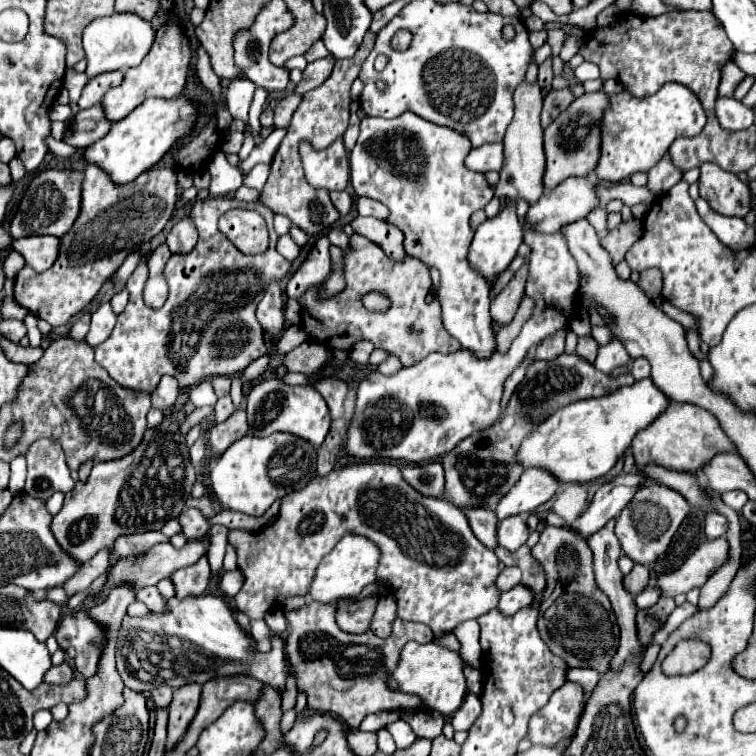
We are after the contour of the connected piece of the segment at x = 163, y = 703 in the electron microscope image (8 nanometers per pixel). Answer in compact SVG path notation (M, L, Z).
M167 685L151 689L151 699L157 707L167 707L171 703L171 697L173 697L173 689L167 687Z

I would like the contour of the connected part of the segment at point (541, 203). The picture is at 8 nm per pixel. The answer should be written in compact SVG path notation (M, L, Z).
M571 177L531 205L527 219L543 233L557 233L563 225L583 219L601 205L597 197L599 185L597 177Z

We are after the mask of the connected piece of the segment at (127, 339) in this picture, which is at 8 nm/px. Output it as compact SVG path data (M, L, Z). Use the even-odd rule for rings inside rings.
M207 197L207 199L209 201L201 201L201 199L195 201L195 205L189 213L191 221L195 223L195 227L199 231L197 245L187 255L173 255L169 259L169 265L165 265L163 273L165 273L165 279L169 285L169 297L167 297L165 305L161 309L151 309L143 301L143 289L145 289L145 283L149 277L145 259L143 259L127 281L127 289L129 289L127 309L119 315L117 325L115 325L113 333L107 337L107 341L103 341L101 345L95 347L95 361L123 387L129 387L135 391L153 391L157 387L161 375L169 373L169 375L177 377L179 387L185 389L189 385L199 383L203 377L241 373L253 359L267 353L267 339L263 337L263 327L259 325L259 321L255 317L255 309L267 289L267 283L281 281L291 267L291 263L285 257L281 257L275 249L279 235L273 229L273 213L263 203L241 203L241 201L233 201L233 199L225 199L225 197L217 197L217 199ZM237 207L253 209L259 215L263 215L263 219L267 221L269 249L265 253L247 257L241 251L237 251L231 243L227 243L227 239L219 233L219 229L217 229L219 215L226 213L229 209L237 209Z

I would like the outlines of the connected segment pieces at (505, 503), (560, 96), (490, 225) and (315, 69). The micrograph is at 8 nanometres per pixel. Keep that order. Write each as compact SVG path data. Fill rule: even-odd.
M545 469L523 471L523 475L515 483L515 487L499 501L499 505L495 509L497 519L533 511L535 507L549 501L557 493L559 485L561 485L561 481L555 481L555 477L551 477L551 473L547 473Z
M551 89L543 99L541 127L547 127L561 111L565 111L573 103L573 93L569 89Z
M515 203L499 211L497 217L487 219L475 231L469 261L483 273L487 283L507 269L523 243L523 227L517 219Z
M327 57L327 59L319 59L319 61L309 63L305 67L305 71L303 71L301 83L295 87L295 93L297 95L305 95L307 91L319 87L331 75L331 69L333 69L333 57Z

